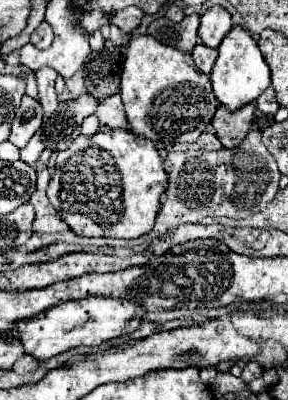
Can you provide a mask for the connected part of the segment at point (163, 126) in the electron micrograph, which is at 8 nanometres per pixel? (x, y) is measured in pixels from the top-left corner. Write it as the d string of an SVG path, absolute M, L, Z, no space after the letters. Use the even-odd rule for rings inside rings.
M151 35L133 37L125 55L121 97L131 131L153 143L195 143L199 135L207 131L219 105L209 75L195 69L189 53L167 47Z

